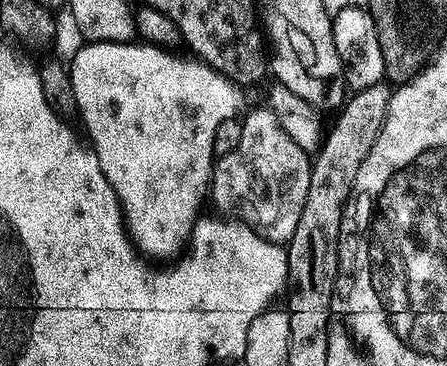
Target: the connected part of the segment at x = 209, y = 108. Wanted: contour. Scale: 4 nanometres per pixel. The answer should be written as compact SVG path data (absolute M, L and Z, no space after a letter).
M86 41L81 49L69 60L70 84L74 90L72 96L73 106L78 106L82 114L82 123L86 126L85 134L90 134L89 142L94 152L98 154L100 169L104 169L104 177L118 194L122 205L122 214L128 224L128 230L136 242L137 248L150 255L168 255L176 252L180 247L185 248L191 238L196 220L199 218L198 210L202 207L202 194L207 194L211 185L211 175L214 171L216 156L213 149L213 135L225 118L232 118L239 114L242 107L243 88L227 75L223 75L217 68L209 63L189 54L177 55L174 51L165 51L162 45L155 45L150 41Z

